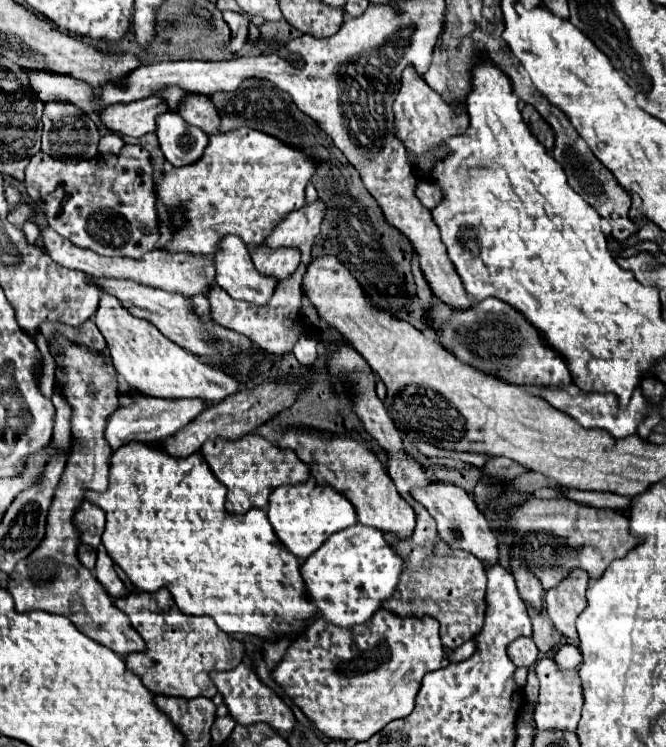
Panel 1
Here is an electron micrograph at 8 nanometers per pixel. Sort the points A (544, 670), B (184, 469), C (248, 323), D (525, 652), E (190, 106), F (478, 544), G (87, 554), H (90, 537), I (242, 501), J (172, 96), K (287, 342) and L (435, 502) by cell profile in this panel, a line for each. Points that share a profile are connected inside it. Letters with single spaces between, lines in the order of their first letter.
A
B
C K
D
E
F L
G
H
I
J

